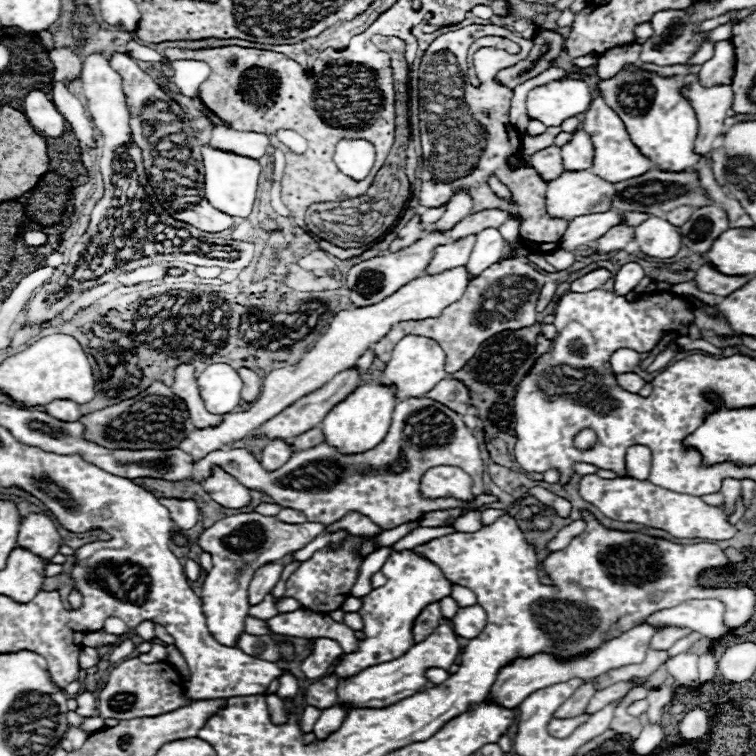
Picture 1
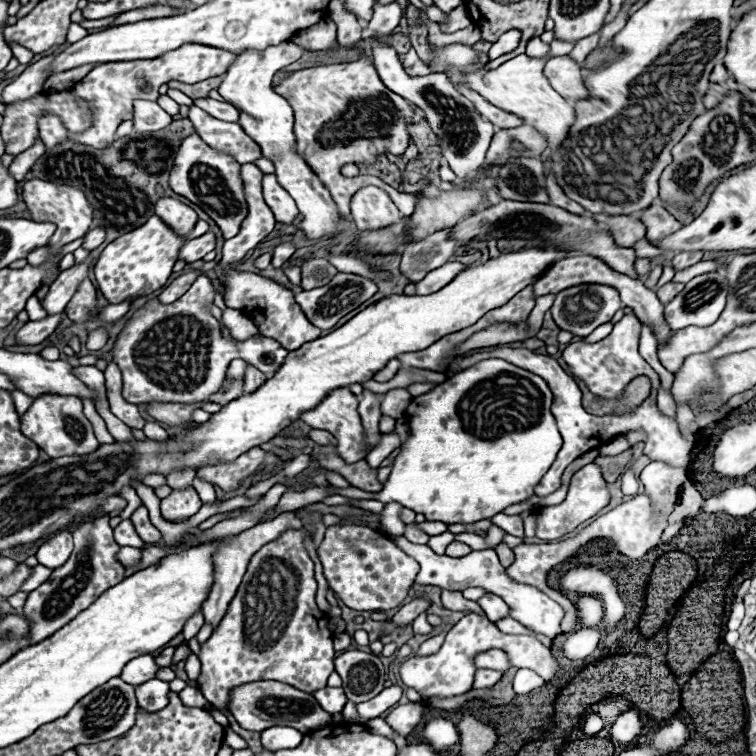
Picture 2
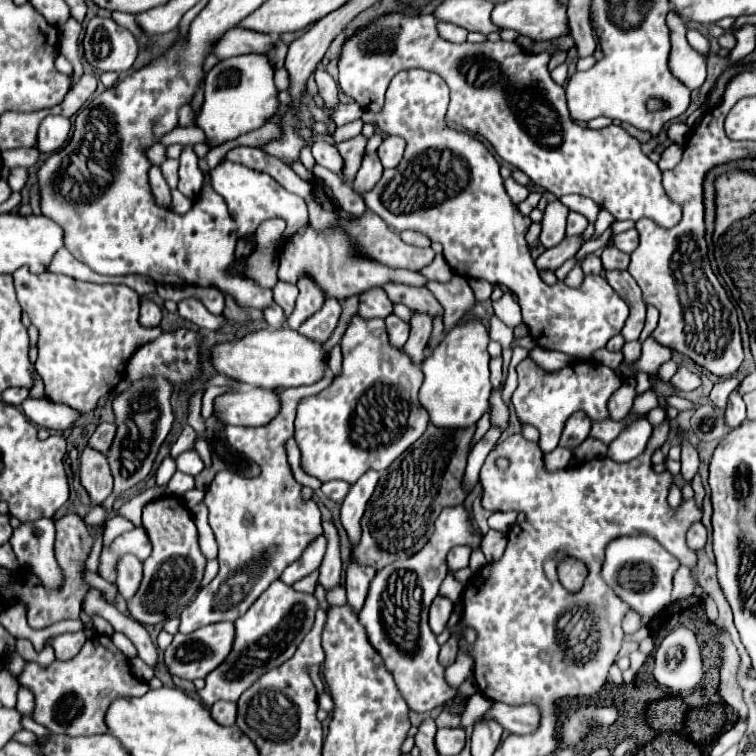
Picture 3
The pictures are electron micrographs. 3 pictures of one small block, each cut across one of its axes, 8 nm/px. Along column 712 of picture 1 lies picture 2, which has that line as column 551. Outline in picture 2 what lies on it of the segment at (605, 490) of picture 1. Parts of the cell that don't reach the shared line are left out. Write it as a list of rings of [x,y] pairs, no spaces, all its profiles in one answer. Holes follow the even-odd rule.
[[[594,462],[592,464],[586,464],[584,468],[580,468],[572,476],[572,482],[570,482],[570,488],[568,488],[568,494],[566,494],[564,502],[560,502],[556,506],[544,506],[544,508],[540,508],[540,512],[536,514],[538,516],[536,536],[540,540],[556,540],[556,538],[562,538],[564,534],[576,530],[584,520],[588,520],[594,514],[598,514],[608,504],[608,500],[610,500],[608,484],[604,482],[604,478],[600,474],[600,466],[596,466]]]

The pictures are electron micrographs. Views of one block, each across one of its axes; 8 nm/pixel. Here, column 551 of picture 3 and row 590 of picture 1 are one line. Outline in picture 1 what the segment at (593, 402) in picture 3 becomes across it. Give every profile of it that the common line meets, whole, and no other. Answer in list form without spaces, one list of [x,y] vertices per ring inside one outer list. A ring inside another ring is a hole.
[[[412,550],[392,552],[380,572],[388,578],[388,582],[360,598],[362,608],[358,610],[358,614],[362,616],[362,622],[364,622],[364,628],[362,628],[364,640],[358,642],[358,650],[354,654],[342,654],[334,664],[334,672],[340,678],[352,678],[354,674],[360,674],[370,666],[390,662],[402,656],[404,652],[408,652],[414,646],[412,628],[418,614],[430,602],[438,602],[444,596],[450,596],[452,592],[452,586],[444,578],[442,570],[436,564],[416,556]]]

